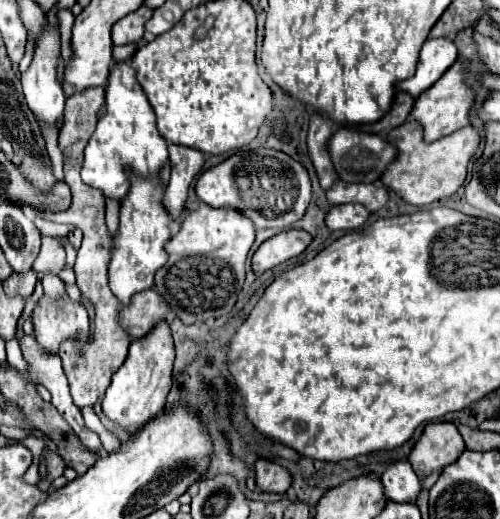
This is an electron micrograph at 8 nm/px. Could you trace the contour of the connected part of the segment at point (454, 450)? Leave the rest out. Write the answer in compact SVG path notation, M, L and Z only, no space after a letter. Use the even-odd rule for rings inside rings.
M431 422L431 424L425 426L421 438L413 446L413 450L409 454L409 462L411 462L413 470L419 476L429 476L433 470L441 470L447 464L455 462L461 456L463 450L465 450L465 442L463 442L463 438L461 438L455 424L451 424L451 422Z

